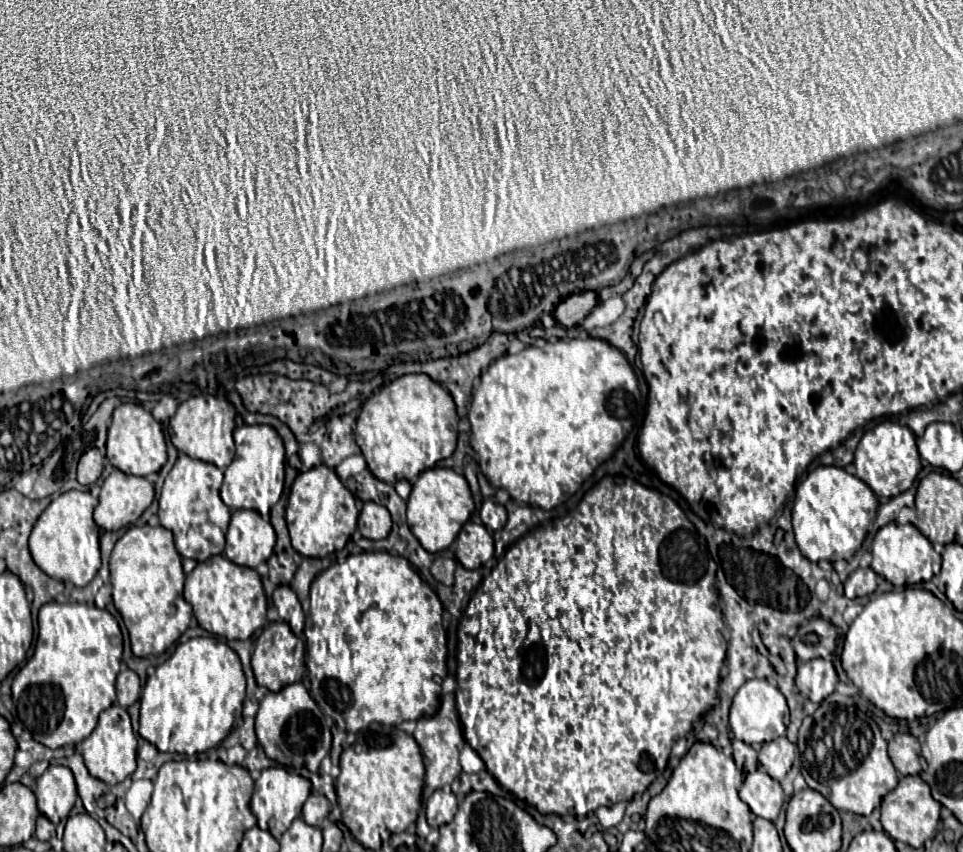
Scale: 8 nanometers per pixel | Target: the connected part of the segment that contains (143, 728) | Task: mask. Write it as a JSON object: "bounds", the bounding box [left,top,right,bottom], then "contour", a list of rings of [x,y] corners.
{"bounds":[138,637,246,755],"contour":[[[198,637],[198,639],[190,639],[186,643],[180,643],[176,647],[176,651],[172,653],[172,657],[168,661],[164,661],[160,667],[156,667],[156,673],[146,681],[144,685],[144,691],[142,691],[142,701],[140,701],[140,729],[138,733],[150,741],[152,745],[158,747],[158,751],[170,751],[170,753],[182,753],[182,755],[198,755],[198,753],[204,753],[212,747],[216,747],[218,743],[222,743],[238,725],[238,717],[242,717],[242,703],[244,703],[244,697],[246,697],[246,677],[242,673],[242,663],[238,661],[238,655],[220,639],[216,637]]]}

